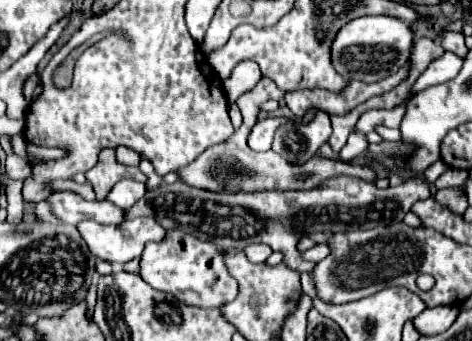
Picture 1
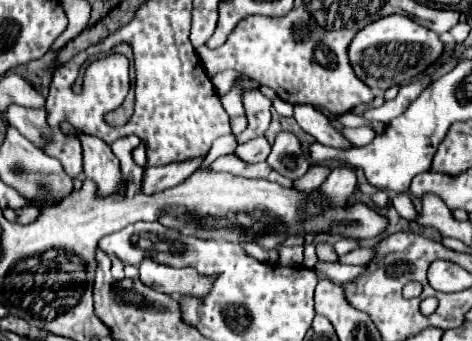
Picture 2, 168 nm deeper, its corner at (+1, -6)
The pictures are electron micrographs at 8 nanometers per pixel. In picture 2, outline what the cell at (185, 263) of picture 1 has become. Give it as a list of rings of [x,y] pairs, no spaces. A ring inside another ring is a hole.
[[[145,258],[141,262],[139,278],[149,288],[163,292],[167,296],[173,296],[177,300],[187,298],[187,296],[203,298],[205,294],[211,292],[213,282],[215,282],[215,276],[199,274],[191,266],[173,268],[173,266],[167,266],[167,264],[159,264],[151,258]]]

